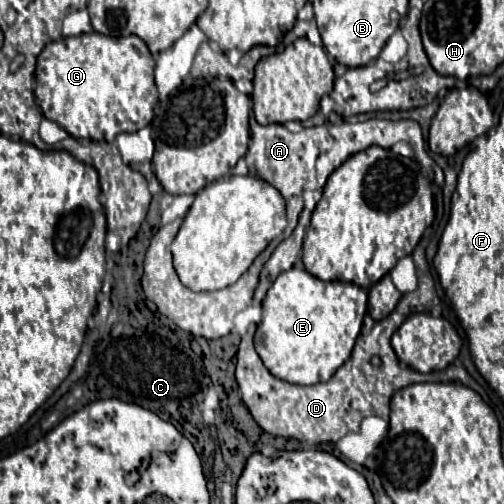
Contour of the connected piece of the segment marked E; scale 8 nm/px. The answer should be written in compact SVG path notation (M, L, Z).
M302 266L280 272L262 300L262 322L254 334L254 346L268 372L292 384L312 386L326 382L352 354L354 342L362 328L362 318L367 314L368 294L364 288L350 282L324 282L308 274Z

